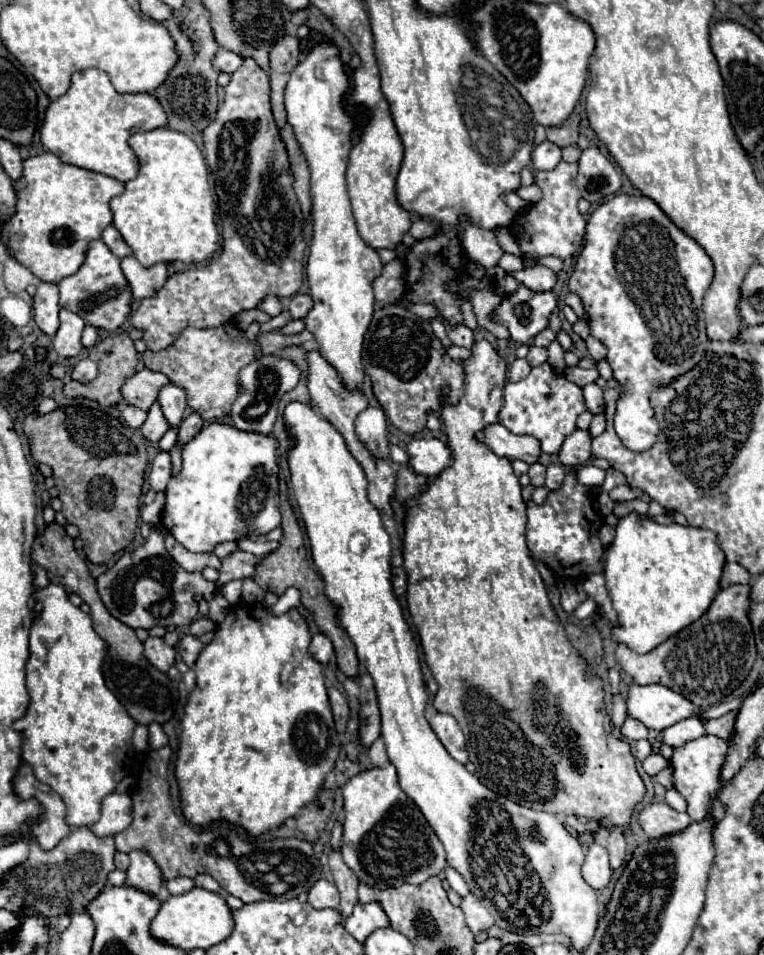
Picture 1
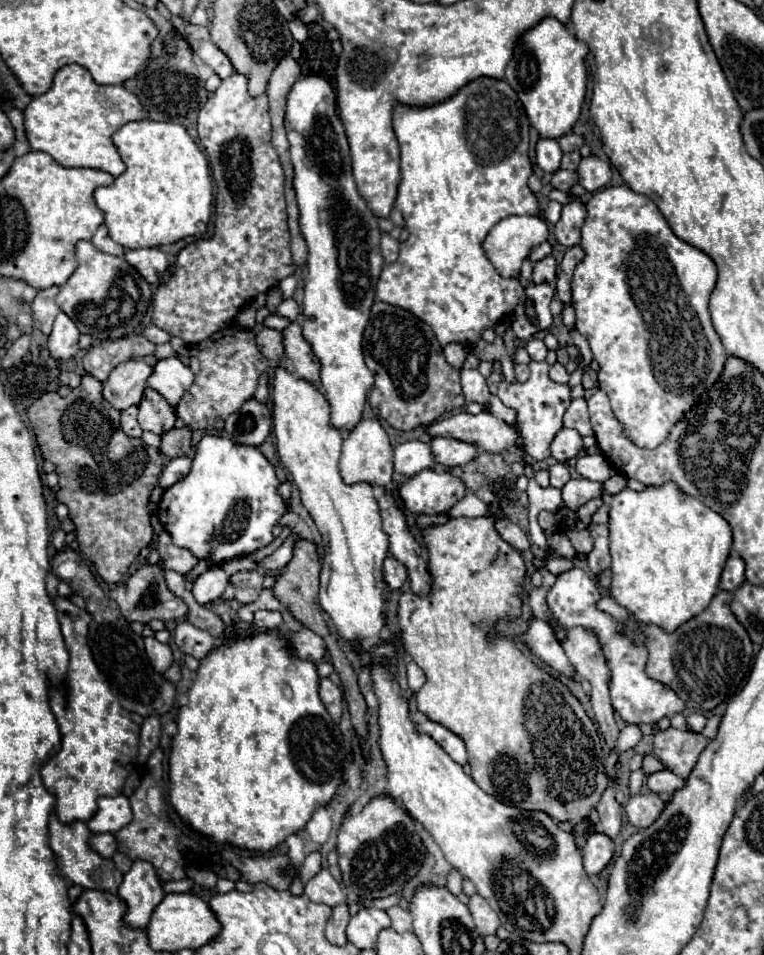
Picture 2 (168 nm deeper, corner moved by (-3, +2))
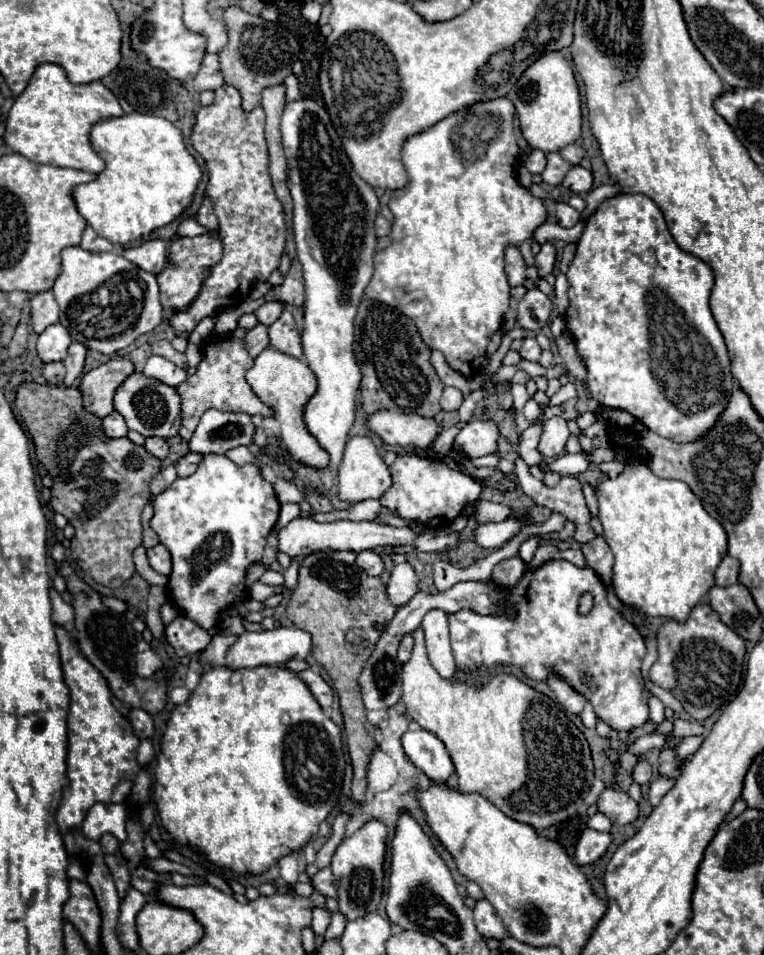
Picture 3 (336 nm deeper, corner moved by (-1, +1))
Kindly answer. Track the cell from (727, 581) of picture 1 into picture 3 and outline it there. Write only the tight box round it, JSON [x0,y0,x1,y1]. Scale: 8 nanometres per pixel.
[716,555,740,587]

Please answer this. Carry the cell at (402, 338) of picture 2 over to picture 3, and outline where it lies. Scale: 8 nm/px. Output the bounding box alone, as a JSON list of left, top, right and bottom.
[352,299,444,417]

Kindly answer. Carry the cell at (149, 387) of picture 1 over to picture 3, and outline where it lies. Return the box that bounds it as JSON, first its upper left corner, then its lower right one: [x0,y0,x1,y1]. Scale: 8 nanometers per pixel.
[80,357,134,417]

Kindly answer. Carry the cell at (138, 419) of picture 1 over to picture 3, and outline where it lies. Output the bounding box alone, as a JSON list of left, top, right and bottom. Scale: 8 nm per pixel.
[102,411,128,437]

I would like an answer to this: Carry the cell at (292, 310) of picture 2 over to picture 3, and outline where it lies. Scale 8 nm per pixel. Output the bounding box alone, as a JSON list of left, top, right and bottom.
[254,303,284,325]

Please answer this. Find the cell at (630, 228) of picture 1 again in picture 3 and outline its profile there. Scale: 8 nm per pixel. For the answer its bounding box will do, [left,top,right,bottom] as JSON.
[564,193,734,443]

